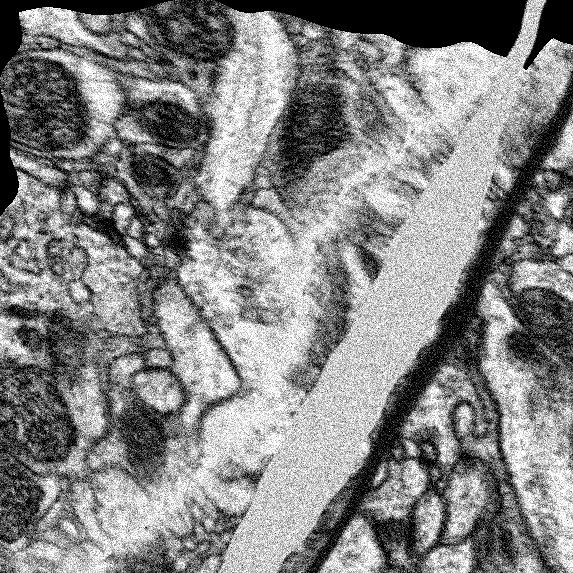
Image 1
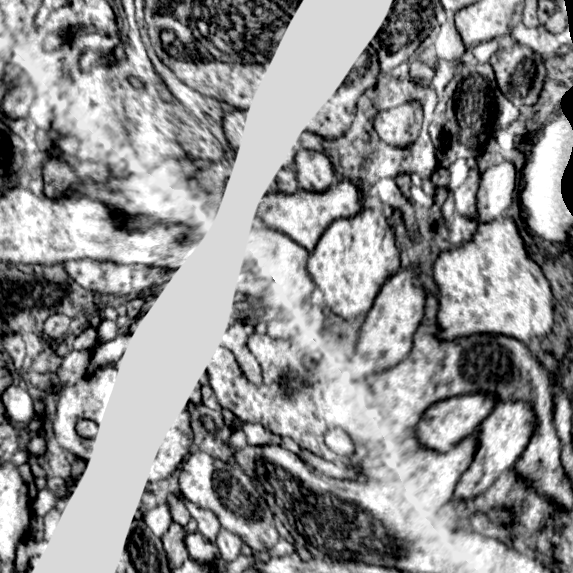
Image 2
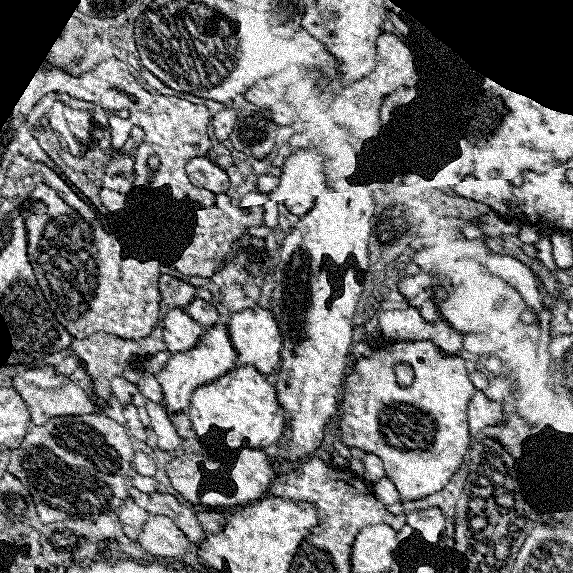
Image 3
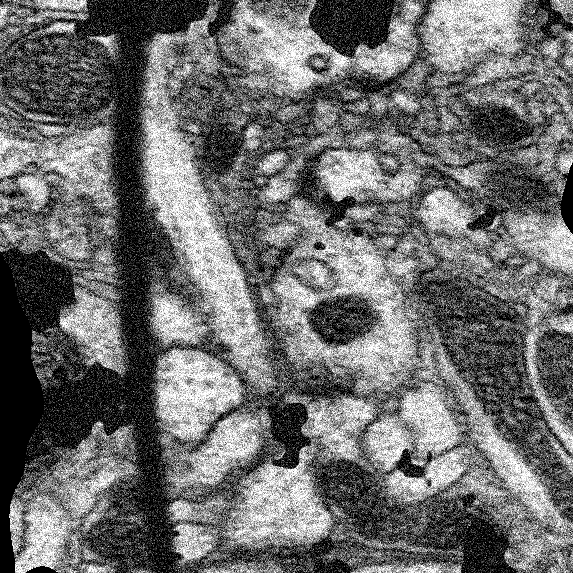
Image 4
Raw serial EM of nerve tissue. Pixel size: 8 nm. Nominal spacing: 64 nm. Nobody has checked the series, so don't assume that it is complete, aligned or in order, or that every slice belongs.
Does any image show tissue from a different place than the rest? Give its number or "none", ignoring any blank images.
none

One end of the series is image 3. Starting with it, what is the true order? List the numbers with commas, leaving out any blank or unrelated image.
3, 4, 2, 1

